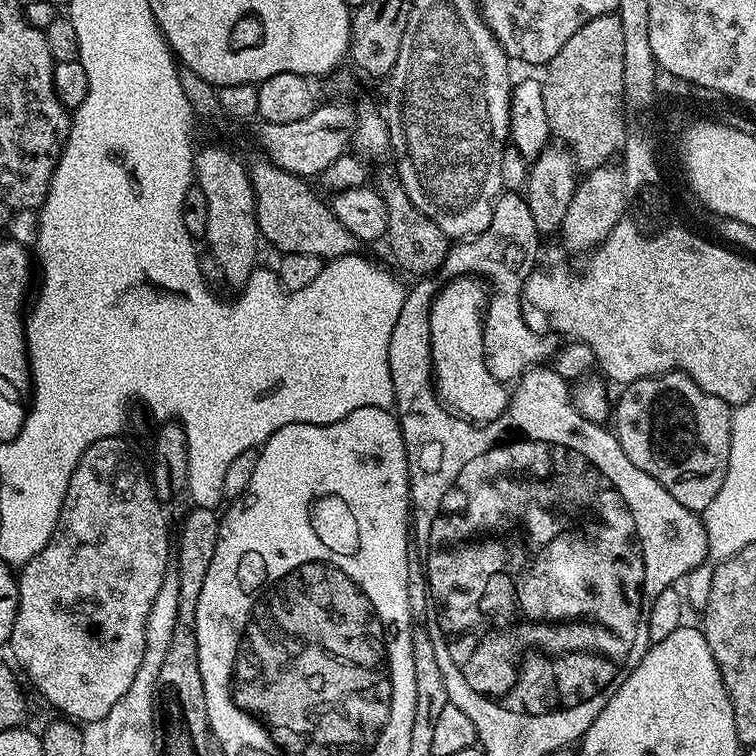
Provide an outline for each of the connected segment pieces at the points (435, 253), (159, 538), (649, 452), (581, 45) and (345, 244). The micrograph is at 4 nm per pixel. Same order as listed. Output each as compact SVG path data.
M395 167L380 168L377 172L375 169L374 187L386 202L386 245L388 244L393 258L396 259L395 267L401 273L409 272L412 278L439 273L450 247L448 236L442 234L437 224L430 222L430 218L426 218L426 214L422 214L422 210L418 210L414 202L410 202Z
M120 436L102 438L90 446L77 462L77 468L70 475L69 488L66 490L64 507L57 520L56 529L46 547L38 554L34 554L27 564L18 572L20 586L20 601L18 614L14 618L14 630L10 641L12 656L24 667L26 675L32 679L32 684L57 708L64 712L65 717L75 718L85 725L103 722L106 714L114 710L122 694L130 690L130 682L134 682L134 674L138 674L138 666L142 666L142 654L146 650L146 618L150 614L150 606L154 606L154 598L158 595L158 586L170 574L170 553L174 544L168 541L168 516L164 513L165 505L156 496L152 488L152 477L144 468L124 449Z
M661 372L659 376L646 376L636 380L623 389L620 401L614 404L614 431L622 450L626 450L626 458L638 466L638 470L646 470L650 478L654 478L682 506L691 512L703 514L714 502L718 490L722 490L722 482L726 478L730 446L732 445L733 409L722 398L714 398L714 394L706 394L687 372Z
M619 15L599 16L578 30L578 34L570 34L566 46L550 58L543 69L542 98L545 99L546 118L551 135L561 145L567 147L575 160L575 167L580 170L602 168L609 163L612 155L619 153L624 146L624 83L622 82L622 66L624 51L622 50L622 22Z
M267 158L250 164L252 189L256 199L256 221L260 235L283 254L314 254L322 261L350 256L357 251L358 242L342 222L330 211L329 205L320 201L320 196L302 176L290 174Z

